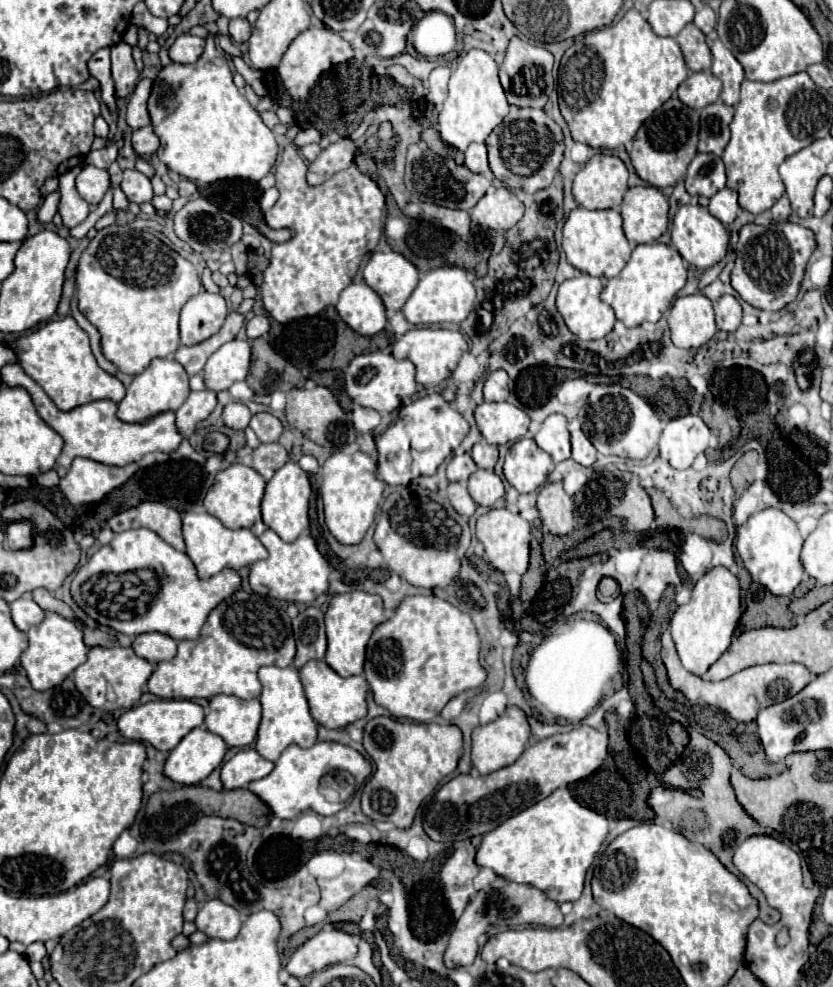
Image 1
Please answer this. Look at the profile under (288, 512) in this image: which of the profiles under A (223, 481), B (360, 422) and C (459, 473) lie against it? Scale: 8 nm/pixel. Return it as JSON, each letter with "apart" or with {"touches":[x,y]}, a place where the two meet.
{"A":{"touches":[264,492]},"B":"apart","C":"apart"}

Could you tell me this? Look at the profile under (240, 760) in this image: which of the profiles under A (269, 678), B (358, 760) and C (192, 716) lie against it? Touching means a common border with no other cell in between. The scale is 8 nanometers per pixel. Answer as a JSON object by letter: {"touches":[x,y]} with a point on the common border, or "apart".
{"A":{"touches":[262,755]},"B":{"touches":[261,777]},"C":"apart"}

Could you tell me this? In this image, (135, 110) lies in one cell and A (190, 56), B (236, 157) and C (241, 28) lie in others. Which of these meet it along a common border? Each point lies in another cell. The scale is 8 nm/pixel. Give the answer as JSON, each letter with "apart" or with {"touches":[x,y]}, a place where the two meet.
{"A":"apart","B":{"touches":[147,103]},"C":"apart"}

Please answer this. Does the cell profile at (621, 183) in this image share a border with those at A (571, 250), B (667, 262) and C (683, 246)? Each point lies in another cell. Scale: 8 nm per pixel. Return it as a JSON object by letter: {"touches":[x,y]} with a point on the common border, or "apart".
{"A":{"touches":[593,209]},"B":"apart","C":"apart"}

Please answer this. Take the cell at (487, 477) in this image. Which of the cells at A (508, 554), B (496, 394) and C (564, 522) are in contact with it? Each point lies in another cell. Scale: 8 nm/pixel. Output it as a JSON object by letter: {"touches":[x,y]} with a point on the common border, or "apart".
{"A":{"touches":[503,493]},"B":"apart","C":"apart"}

